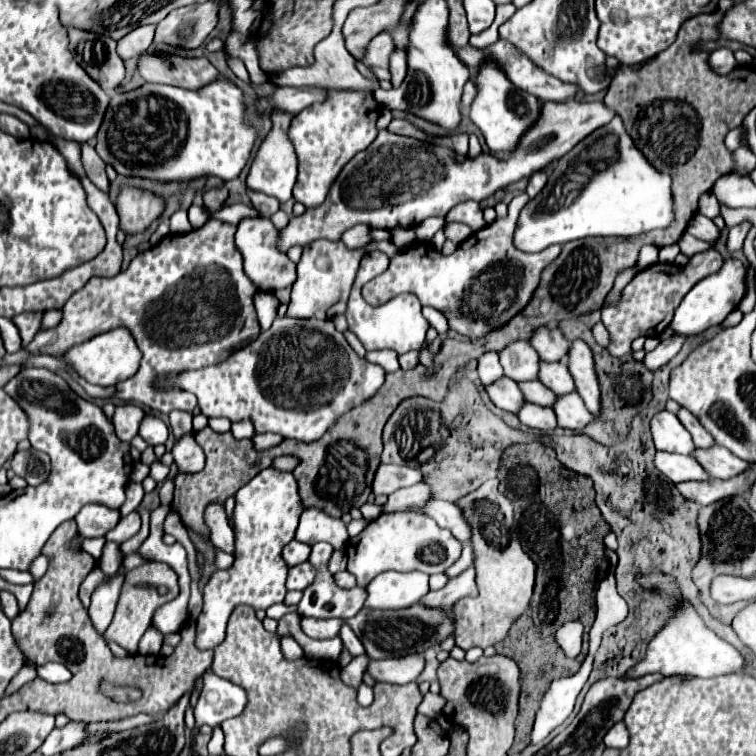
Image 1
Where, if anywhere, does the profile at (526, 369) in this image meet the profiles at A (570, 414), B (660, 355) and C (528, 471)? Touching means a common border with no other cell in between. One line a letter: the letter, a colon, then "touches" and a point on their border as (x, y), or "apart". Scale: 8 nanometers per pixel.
A: apart
B: apart
C: apart

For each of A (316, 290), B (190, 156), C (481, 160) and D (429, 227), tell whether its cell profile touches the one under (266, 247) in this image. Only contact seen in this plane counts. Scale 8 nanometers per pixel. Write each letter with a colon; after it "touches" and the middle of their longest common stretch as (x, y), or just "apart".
A: touches (296, 275)
B: apart
C: touches (277, 244)
D: apart

